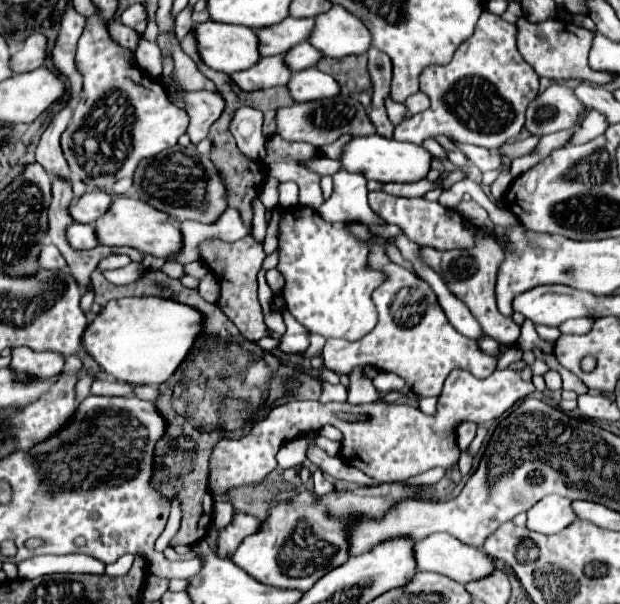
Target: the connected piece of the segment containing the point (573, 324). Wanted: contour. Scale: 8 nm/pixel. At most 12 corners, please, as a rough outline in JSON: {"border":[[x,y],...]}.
{"border":[[569,319],[560,325],[562,334],[585,334],[594,319]]}

